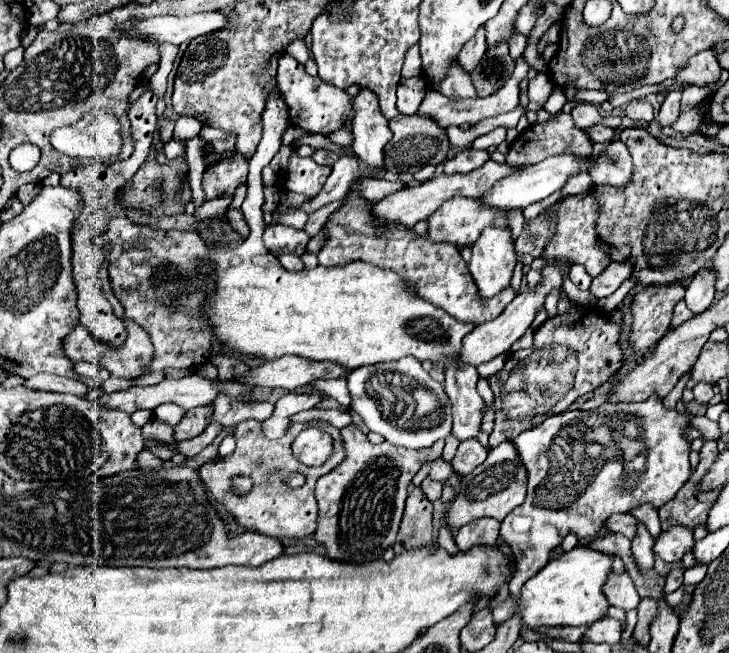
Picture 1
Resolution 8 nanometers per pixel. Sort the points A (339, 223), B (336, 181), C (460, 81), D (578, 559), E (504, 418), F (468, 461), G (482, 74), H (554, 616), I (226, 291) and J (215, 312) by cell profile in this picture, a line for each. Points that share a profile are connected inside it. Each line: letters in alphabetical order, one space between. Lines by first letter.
A
B
C
D H
E
F
G
I J

